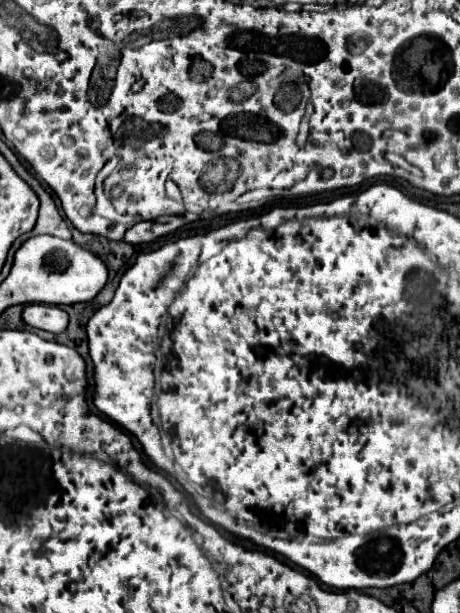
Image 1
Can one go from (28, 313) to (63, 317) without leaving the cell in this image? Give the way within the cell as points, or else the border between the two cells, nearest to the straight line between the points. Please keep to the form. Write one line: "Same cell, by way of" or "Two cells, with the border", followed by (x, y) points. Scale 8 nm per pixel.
Same cell, by way of (46, 321)

